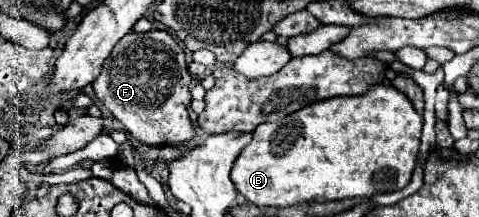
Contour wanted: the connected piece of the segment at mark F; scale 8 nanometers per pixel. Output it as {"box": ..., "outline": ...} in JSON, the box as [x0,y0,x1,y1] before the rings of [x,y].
{"box":[92,30,194,144],"outline":[[[166,30],[130,32],[106,58],[100,76],[92,82],[96,98],[114,118],[138,140],[146,144],[186,142],[194,136],[188,116],[192,76],[186,66],[186,52]]]}

